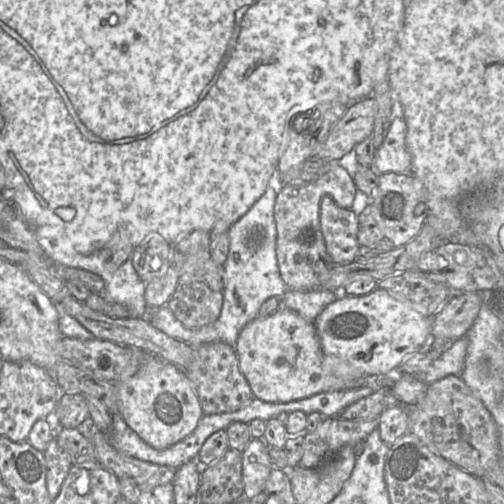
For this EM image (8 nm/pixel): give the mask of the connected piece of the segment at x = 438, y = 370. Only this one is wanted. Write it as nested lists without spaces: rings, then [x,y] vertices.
[[[466,336],[458,338],[452,342],[450,342],[443,353],[439,358],[435,359],[423,372],[418,374],[408,374],[408,375],[416,375],[416,377],[428,384],[436,382],[444,377],[449,375],[460,376],[464,369],[465,359],[467,354],[467,346],[468,340]]]

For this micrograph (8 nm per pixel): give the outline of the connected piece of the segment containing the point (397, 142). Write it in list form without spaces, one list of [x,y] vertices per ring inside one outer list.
[[[396,103],[396,116],[381,146],[376,150],[373,168],[378,173],[411,172],[412,157],[407,146],[407,123],[399,103]]]

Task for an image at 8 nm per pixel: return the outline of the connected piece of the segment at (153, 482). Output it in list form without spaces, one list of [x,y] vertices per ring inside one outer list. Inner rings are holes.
[[[92,420],[75,429],[91,442],[99,464],[111,471],[118,479],[133,481],[141,491],[150,491],[158,486],[172,484],[176,469],[118,452],[109,443],[107,435],[100,432]]]

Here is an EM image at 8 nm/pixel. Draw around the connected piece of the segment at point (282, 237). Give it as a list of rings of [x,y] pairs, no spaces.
[[[330,162],[329,170],[315,181],[278,186],[274,206],[277,230],[276,255],[280,275],[287,290],[321,289],[323,281],[327,280],[327,273],[335,265],[327,253],[321,231],[320,203],[324,196],[329,196],[338,206],[351,208],[357,187],[344,162]]]

